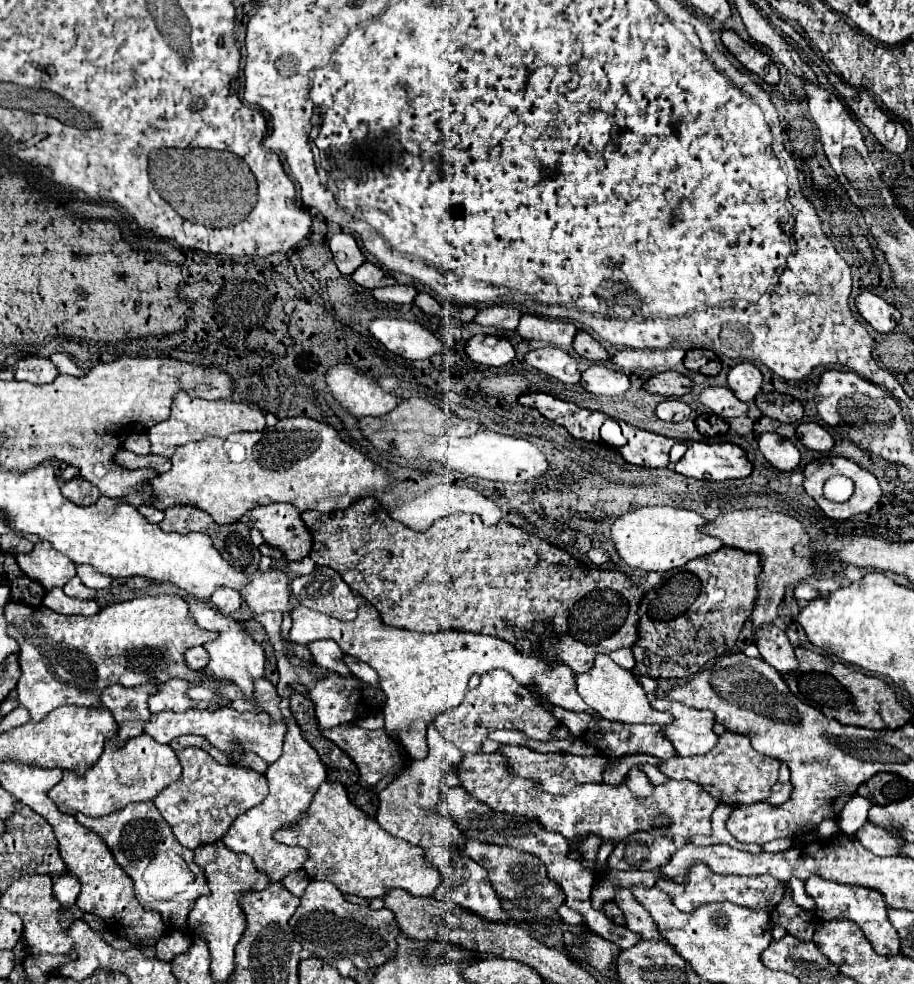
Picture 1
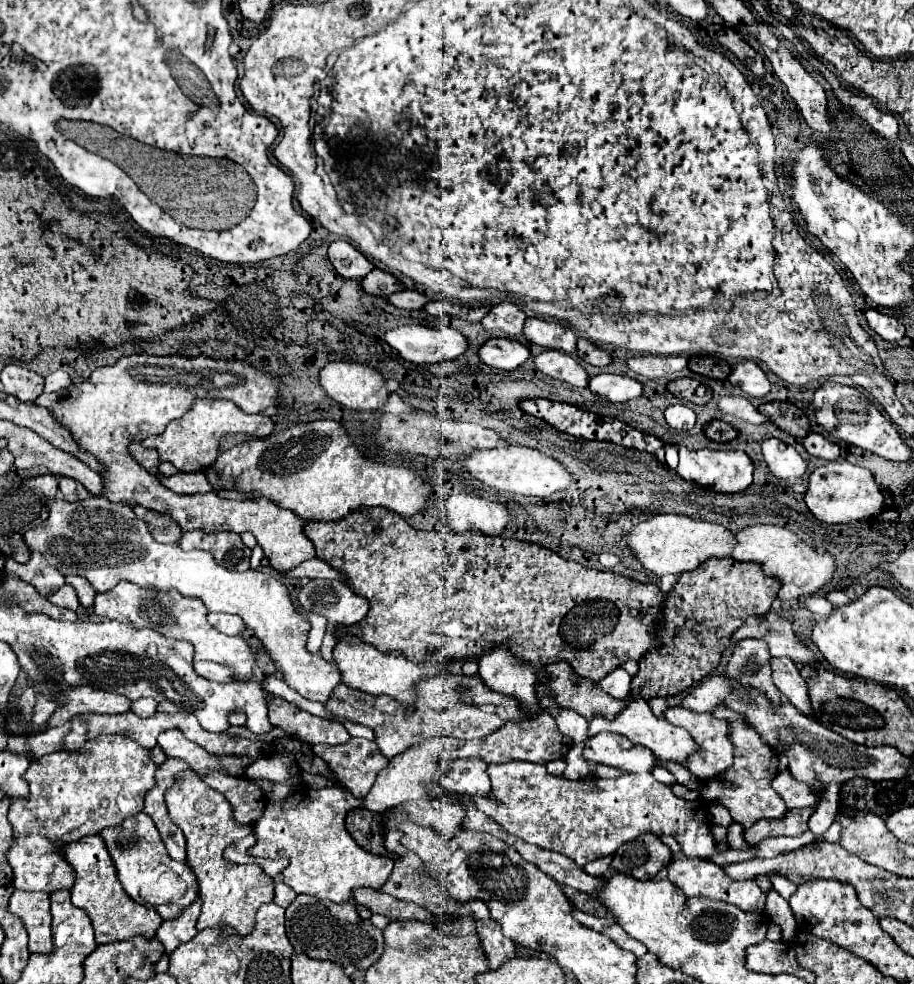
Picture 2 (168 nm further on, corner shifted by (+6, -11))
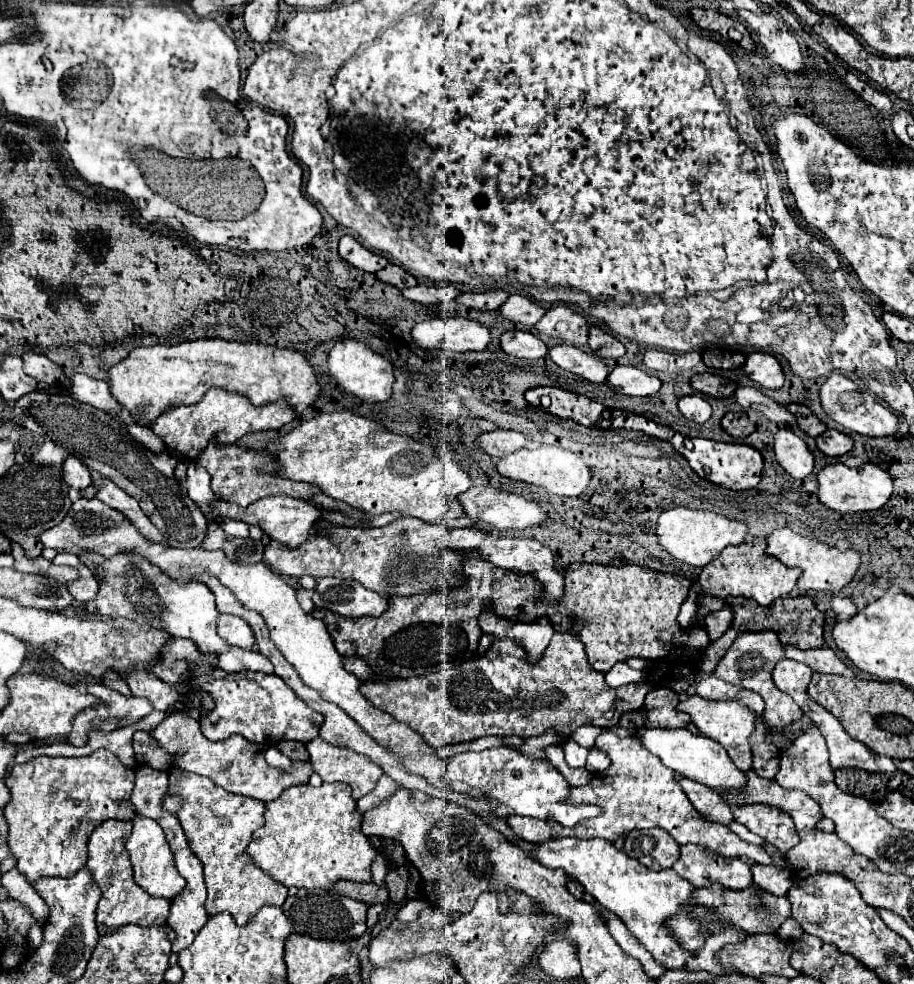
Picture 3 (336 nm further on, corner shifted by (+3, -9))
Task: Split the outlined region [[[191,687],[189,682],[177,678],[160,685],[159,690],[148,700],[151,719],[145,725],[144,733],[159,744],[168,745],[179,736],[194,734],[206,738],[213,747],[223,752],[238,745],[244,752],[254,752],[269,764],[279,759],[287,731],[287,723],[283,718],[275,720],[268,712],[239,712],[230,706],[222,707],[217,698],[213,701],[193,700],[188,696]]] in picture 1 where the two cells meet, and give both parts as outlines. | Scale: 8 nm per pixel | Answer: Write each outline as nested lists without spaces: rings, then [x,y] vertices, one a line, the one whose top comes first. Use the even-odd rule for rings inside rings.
[[[175,678],[159,686],[159,690],[148,700],[150,715],[171,711],[175,713],[186,710],[217,711],[222,708],[218,699],[213,701],[196,701],[188,696],[191,684]]]
[[[224,706],[213,712],[199,710],[186,710],[180,713],[161,712],[151,715],[144,728],[144,733],[152,736],[159,744],[170,745],[171,741],[179,736],[194,734],[206,738],[217,750],[228,752],[238,745],[244,752],[254,752],[269,764],[273,764],[281,756],[286,731],[287,723],[283,718],[275,720],[268,712],[239,712],[230,706]]]

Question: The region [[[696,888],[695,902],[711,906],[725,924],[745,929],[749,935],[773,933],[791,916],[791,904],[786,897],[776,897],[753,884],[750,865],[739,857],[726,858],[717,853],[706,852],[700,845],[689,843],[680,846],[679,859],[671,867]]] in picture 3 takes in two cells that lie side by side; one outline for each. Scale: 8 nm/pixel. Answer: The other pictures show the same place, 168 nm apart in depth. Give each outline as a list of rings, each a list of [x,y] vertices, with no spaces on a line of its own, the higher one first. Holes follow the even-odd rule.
[[[693,843],[680,846],[679,859],[671,869],[695,888],[719,884],[741,891],[753,884],[751,867],[741,858],[722,857]]]
[[[712,884],[709,887],[696,888],[695,902],[711,906],[717,910],[717,916],[725,924],[734,924],[745,929],[749,935],[773,933],[788,917],[791,916],[791,904],[786,897],[776,897],[764,891],[756,884],[741,891],[726,889],[723,885]]]

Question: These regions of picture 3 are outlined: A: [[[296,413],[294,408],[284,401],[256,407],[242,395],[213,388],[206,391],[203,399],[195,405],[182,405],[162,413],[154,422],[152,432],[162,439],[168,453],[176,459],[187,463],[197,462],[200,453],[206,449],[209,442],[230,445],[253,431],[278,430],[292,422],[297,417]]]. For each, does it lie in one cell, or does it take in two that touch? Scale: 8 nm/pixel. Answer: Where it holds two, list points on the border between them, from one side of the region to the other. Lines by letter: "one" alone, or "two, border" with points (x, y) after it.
A: one

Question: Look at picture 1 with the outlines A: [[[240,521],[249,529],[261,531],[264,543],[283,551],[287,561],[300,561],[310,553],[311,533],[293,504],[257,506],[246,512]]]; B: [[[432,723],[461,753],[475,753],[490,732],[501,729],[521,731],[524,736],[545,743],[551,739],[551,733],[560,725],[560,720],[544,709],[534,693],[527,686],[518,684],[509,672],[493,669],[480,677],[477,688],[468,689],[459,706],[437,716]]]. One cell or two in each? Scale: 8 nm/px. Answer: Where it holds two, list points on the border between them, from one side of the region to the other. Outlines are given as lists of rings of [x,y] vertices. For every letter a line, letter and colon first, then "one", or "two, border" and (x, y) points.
A: one
B: one

